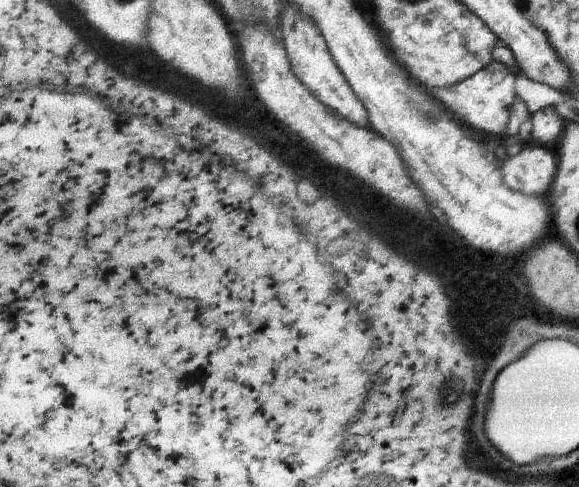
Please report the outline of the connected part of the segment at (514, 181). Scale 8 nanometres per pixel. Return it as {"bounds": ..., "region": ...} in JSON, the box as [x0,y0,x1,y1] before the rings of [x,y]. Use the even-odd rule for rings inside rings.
{"bounds":[500,144,557,197],"region":[[[536,144],[530,145],[530,147],[524,147],[517,154],[504,162],[504,165],[500,168],[504,183],[514,191],[528,194],[529,196],[543,196],[546,197],[551,183],[556,175],[557,170],[557,155],[552,149],[544,149],[542,147],[536,147]]]}

